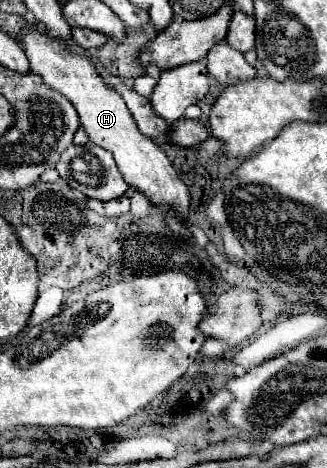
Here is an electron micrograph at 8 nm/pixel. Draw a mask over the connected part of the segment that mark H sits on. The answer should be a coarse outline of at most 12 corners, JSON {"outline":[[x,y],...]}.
{"outline":[[21,33],[31,71],[73,103],[131,187],[185,217],[187,187],[125,101],[61,41]]}

